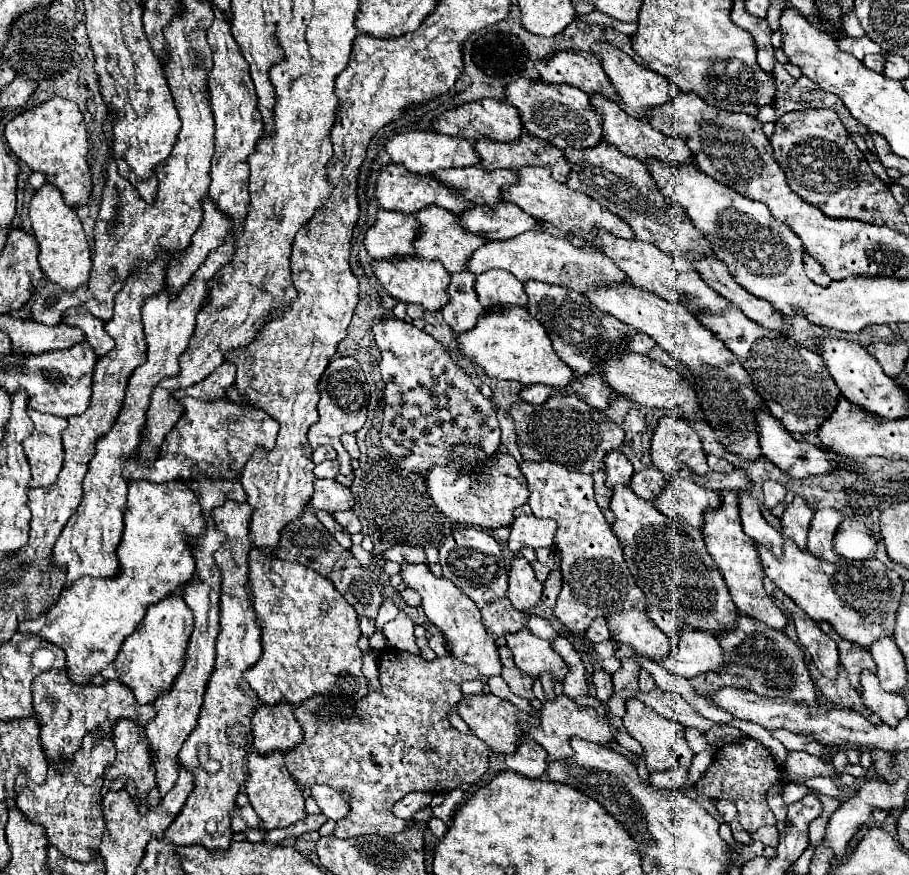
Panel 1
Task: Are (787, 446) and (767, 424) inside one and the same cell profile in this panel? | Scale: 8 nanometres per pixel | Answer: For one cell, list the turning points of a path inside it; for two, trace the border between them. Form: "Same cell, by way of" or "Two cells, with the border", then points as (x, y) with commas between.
Same cell, by way of (775, 438)

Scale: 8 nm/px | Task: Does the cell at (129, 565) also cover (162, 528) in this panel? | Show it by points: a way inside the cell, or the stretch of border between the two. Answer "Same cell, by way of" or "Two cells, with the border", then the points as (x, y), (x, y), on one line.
Same cell, by way of (143, 550)

